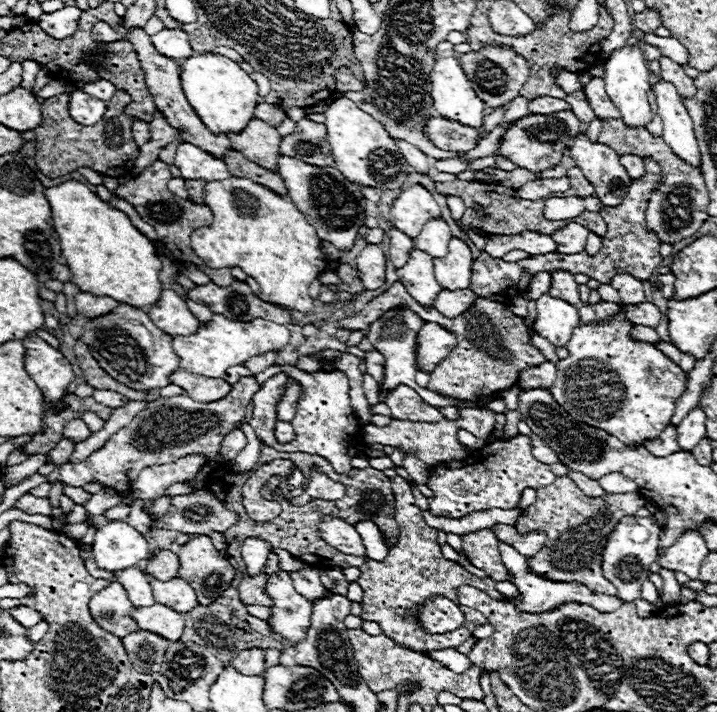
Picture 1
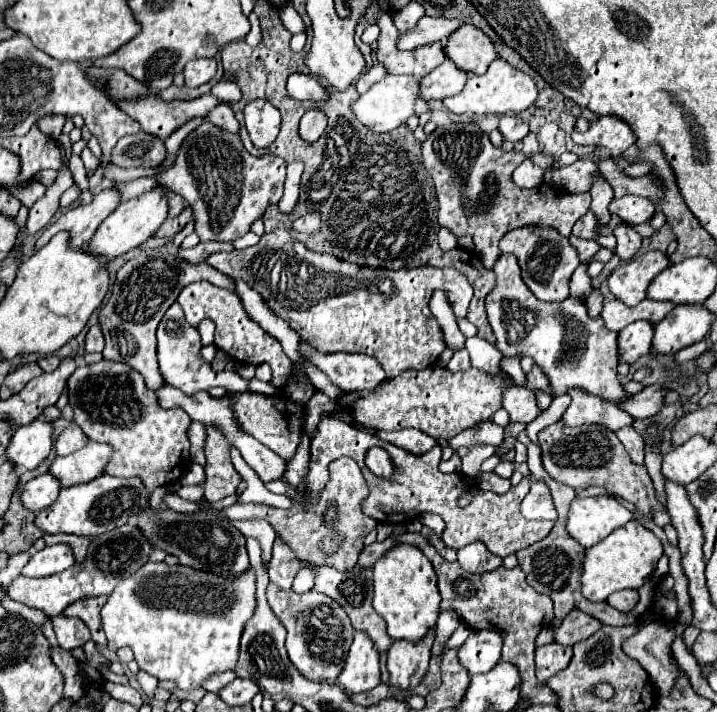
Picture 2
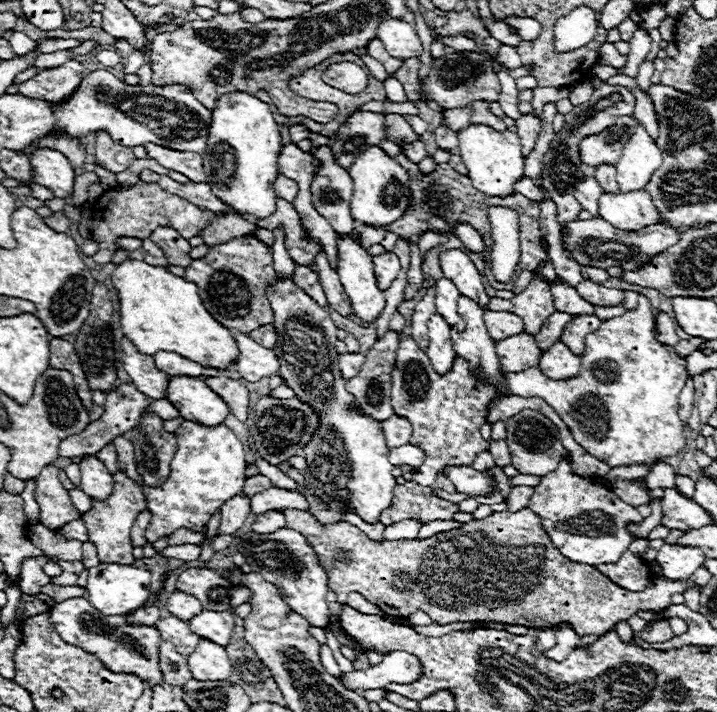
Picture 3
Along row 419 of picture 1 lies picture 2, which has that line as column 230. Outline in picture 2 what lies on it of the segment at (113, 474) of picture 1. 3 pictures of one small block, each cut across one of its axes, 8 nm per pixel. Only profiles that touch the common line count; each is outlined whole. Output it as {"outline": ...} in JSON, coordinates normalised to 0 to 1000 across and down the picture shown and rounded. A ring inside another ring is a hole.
{"outline":[[[285,169],[251,205],[245,230],[226,242],[220,253],[237,267],[259,278],[271,295],[273,329],[282,340],[307,337],[326,340],[349,326],[354,309],[360,309],[377,287],[388,287],[393,278],[399,230],[388,219],[371,216],[354,222],[343,213],[335,191],[324,191]]]}

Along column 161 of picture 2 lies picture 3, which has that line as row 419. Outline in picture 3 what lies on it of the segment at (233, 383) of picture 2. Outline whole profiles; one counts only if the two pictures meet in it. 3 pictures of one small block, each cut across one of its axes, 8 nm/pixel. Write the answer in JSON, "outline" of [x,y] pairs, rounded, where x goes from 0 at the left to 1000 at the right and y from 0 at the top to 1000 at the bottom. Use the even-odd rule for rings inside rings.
{"outline":[[[407,390],[391,393],[374,402],[374,421],[382,438],[382,458],[388,469],[382,494],[391,506],[391,528],[410,545],[413,556],[446,579],[446,601],[424,629],[424,643],[430,657],[424,663],[424,688],[432,694],[430,719],[441,725],[446,736],[469,736],[483,722],[480,716],[494,716],[508,733],[524,736],[530,719],[547,708],[547,683],[552,683],[547,669],[547,652],[541,649],[541,626],[530,607],[530,593],[505,584],[502,579],[485,576],[491,556],[483,551],[483,534],[469,511],[469,458],[457,438],[441,427],[421,404],[410,399]]]}

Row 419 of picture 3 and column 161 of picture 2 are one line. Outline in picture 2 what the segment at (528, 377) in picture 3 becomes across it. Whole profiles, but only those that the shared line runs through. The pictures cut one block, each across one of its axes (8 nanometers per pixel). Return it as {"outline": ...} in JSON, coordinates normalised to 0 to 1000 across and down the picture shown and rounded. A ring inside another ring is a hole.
{"outline":[[[206,789],[201,798],[170,815],[151,837],[142,854],[142,876],[151,896],[151,910],[184,910],[195,941],[218,949],[220,955],[243,955],[251,969],[279,966],[293,949],[326,941],[332,927],[332,907],[340,876],[357,857],[357,803],[349,795],[335,809],[304,809],[265,795],[234,795],[232,789]]]}

